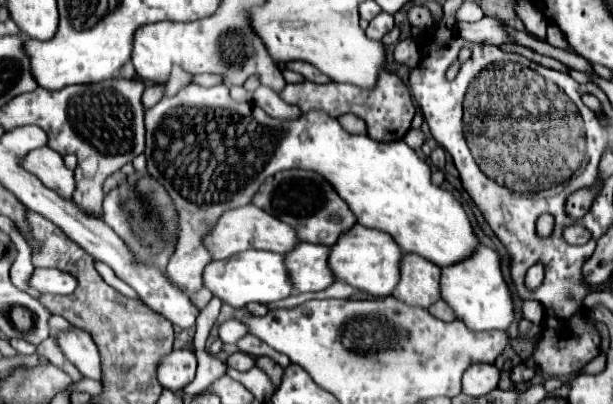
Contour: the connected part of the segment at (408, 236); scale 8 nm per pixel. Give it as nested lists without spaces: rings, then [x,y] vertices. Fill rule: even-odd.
[[[187,84],[175,96],[163,98],[151,110],[145,112],[147,144],[145,158],[149,174],[167,190],[179,222],[179,234],[175,252],[165,268],[167,278],[185,288],[189,294],[203,286],[203,268],[211,262],[211,254],[203,246],[203,234],[213,228],[217,218],[231,208],[245,206],[259,190],[261,182],[277,172],[305,168],[323,174],[327,182],[335,186],[335,192],[351,206],[357,222],[387,232],[403,252],[419,254],[437,266],[451,266],[473,254],[477,238],[471,232],[471,222],[463,206],[443,188],[431,184],[429,166],[403,142],[377,142],[369,136],[355,136],[341,128],[337,118],[329,118],[323,112],[307,112],[295,120],[279,122],[279,118],[267,116],[259,106],[241,102],[237,104],[229,96],[229,88],[219,84],[203,88],[199,84]]]

